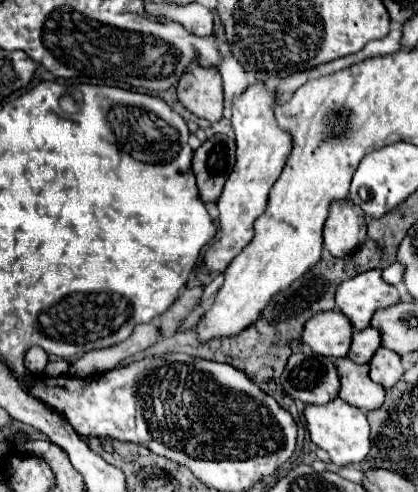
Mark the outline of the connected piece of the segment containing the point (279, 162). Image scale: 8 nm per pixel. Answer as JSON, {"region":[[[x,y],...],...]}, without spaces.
{"region":[[[255,82],[233,100],[231,124],[237,136],[237,164],[229,174],[221,196],[217,198],[219,208],[219,234],[205,252],[205,268],[209,272],[223,272],[229,262],[243,250],[253,238],[253,220],[263,214],[267,206],[267,194],[273,182],[279,178],[283,164],[291,150],[291,138],[283,132],[273,116],[275,94],[269,92],[261,82]]]}

